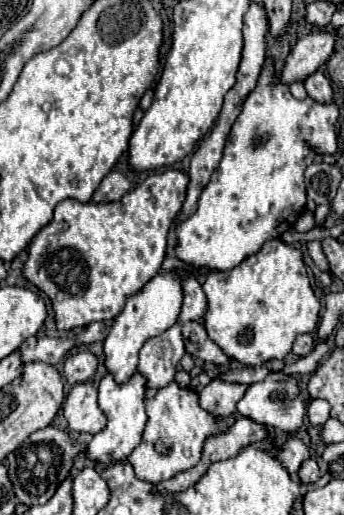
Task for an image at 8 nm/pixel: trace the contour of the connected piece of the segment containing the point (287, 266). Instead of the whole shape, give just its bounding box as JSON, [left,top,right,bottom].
[202,238,320,366]

